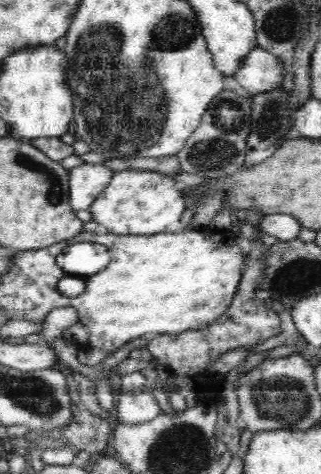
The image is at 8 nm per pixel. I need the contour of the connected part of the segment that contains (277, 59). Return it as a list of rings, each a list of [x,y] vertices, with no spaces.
[[[255,47],[233,75],[243,88],[255,96],[280,88],[285,76],[285,65],[280,56]]]

